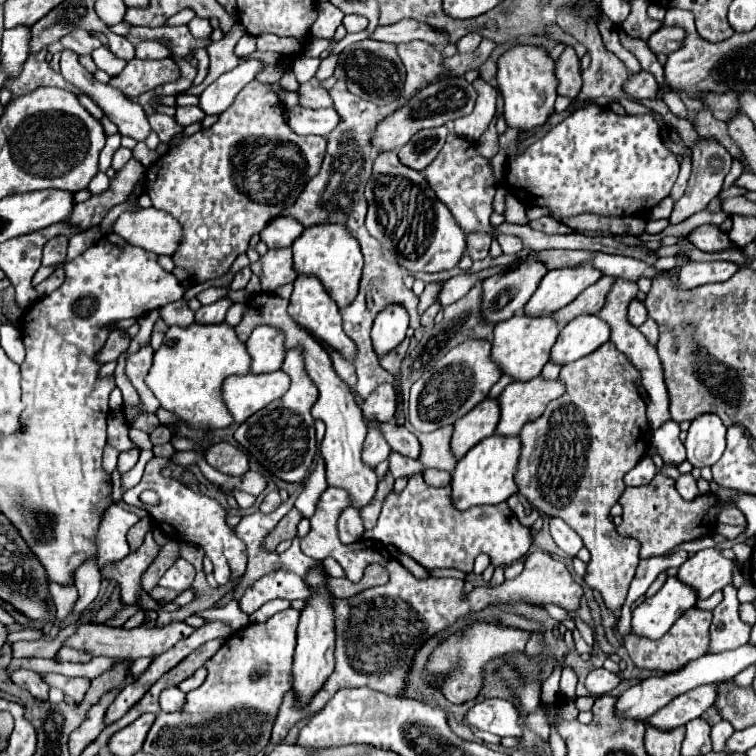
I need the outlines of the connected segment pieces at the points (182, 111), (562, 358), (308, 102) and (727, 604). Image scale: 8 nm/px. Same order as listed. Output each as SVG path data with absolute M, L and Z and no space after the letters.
M178 107L174 119L176 119L178 125L188 127L188 125L192 125L192 123L202 121L202 119L204 119L204 111L198 109L198 107Z
M578 315L560 331L550 361L566 365L596 351L610 339L610 325L598 315Z
M302 83L298 87L298 101L302 107L332 107L328 91L316 83Z
M728 585L722 589L724 599L714 609L714 619L710 627L710 651L730 651L734 647L742 647L750 639L750 629L742 619L738 617L738 597L734 585Z

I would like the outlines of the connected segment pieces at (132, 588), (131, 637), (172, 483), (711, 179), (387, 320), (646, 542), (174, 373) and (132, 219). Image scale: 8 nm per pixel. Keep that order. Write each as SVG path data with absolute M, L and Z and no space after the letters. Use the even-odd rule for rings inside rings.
M148 532L141 547L130 553L124 559L105 565L101 569L101 575L108 579L118 581L120 585L120 603L122 605L136 605L142 593L142 573L148 569L160 551L160 547Z
M172 621L164 627L136 627L136 629L112 629L112 627L104 627L104 625L82 625L64 645L76 647L76 649L86 649L90 651L94 657L104 655L104 657L112 657L112 659L138 659L138 657L156 657L164 651L168 651L172 645L176 645L180 639L186 639L194 629L188 627L184 621Z
M162 457L150 459L146 465L142 481L124 493L124 503L146 509L150 513L150 517L158 523L158 527L174 541L188 541L188 543L200 545L214 563L214 577L218 581L218 585L228 583L230 579L242 577L246 571L246 545L228 527L224 507L216 499L210 499L210 497L200 495L200 493L192 493L184 483L170 479L170 477L164 477L162 469L164 469L166 461L168 459L162 459ZM144 489L154 489L160 495L160 505L156 505L156 507L144 505L140 501L140 493Z
M700 139L700 143L692 149L692 175L690 175L686 193L676 201L674 211L672 211L670 219L668 219L670 225L682 223L682 221L686 221L690 215L694 215L694 213L706 209L708 203L710 203L710 199L714 199L714 197L722 191L722 183L724 183L724 177L726 177L728 171L730 171L730 165L732 165L732 157L730 157L730 153L724 151L722 145L718 145L716 141Z
M390 305L386 307L374 321L372 327L372 343L374 343L374 353L378 359L382 355L388 355L398 343L404 341L408 331L408 315L400 305Z
M658 473L648 485L626 487L618 503L622 505L624 513L622 513L622 523L616 527L616 531L622 537L632 537L640 541L640 559L660 557L686 541L694 541L710 535L716 529L718 511L732 505L720 501L712 493L700 495L694 501L684 501L676 491L674 481L662 473Z
M174 325L166 331L164 343L154 353L154 365L146 375L146 385L164 409L174 411L190 427L222 429L234 423L230 411L226 411L226 405L222 403L222 381L230 375L244 375L248 371L250 353L236 337L232 325Z
M154 207L126 211L126 217L118 217L112 231L124 237L130 245L142 247L156 255L174 255L174 249L182 243L182 225L164 211Z

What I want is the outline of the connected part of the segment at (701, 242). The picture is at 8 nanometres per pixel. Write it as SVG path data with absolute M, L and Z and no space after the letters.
M702 225L702 227L696 227L694 231L690 231L688 241L690 241L694 247L698 247L700 251L708 251L708 253L724 251L724 249L732 247L728 235L722 233L716 225Z

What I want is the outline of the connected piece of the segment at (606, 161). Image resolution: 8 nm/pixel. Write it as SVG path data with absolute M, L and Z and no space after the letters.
M586 105L568 115L562 123L552 127L544 137L532 143L524 153L516 153L516 139L520 131L508 129L500 135L500 147L504 147L512 157L508 161L506 185L508 191L528 205L546 205L552 209L554 219L572 217L580 213L596 213L608 217L628 217L652 211L664 197L670 195L672 185L678 177L680 163L678 157L668 151L660 139L660 125L654 115L616 115L610 107Z

